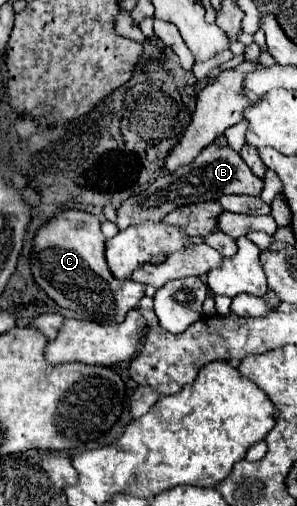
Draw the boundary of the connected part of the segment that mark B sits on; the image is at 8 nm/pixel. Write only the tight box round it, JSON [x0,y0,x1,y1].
[117,144,263,230]

